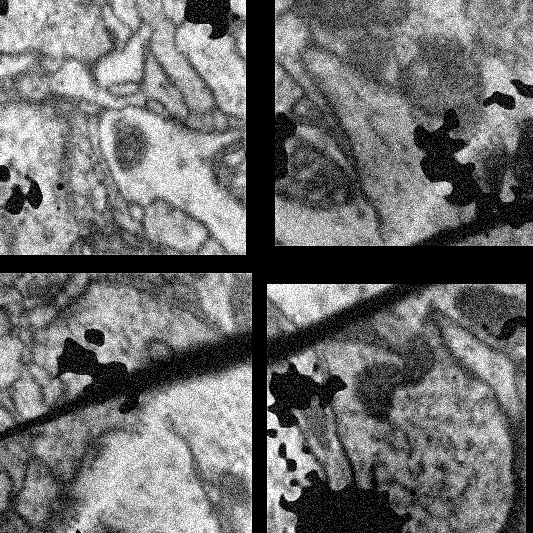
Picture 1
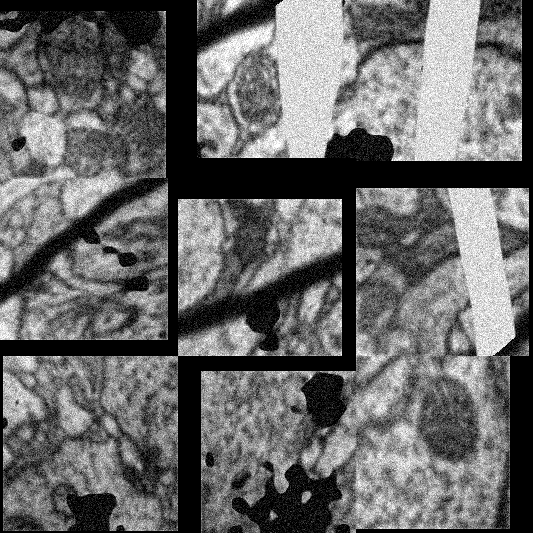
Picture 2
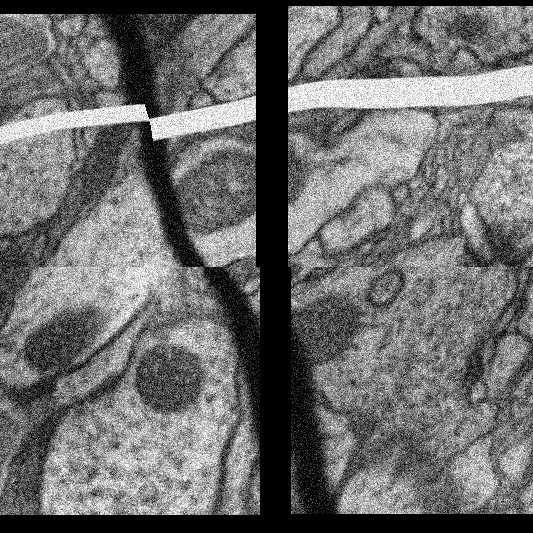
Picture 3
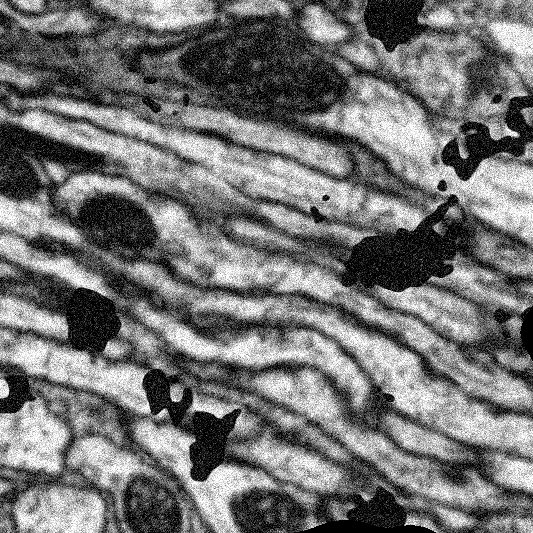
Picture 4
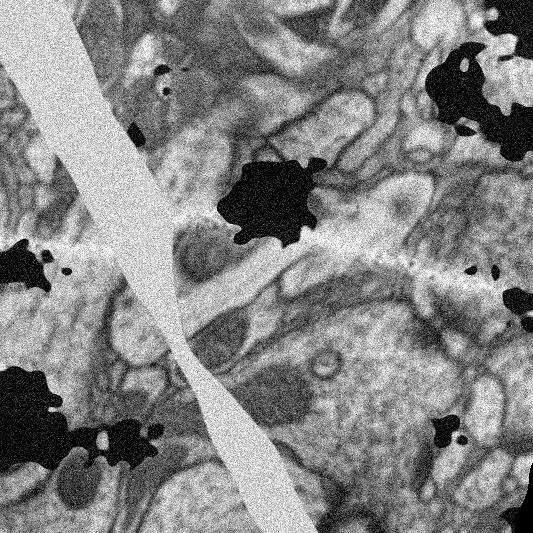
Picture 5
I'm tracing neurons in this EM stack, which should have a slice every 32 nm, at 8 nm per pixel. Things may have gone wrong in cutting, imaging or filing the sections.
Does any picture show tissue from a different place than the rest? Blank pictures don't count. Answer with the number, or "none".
4

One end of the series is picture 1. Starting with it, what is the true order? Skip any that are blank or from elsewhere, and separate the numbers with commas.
1, 5, 3, 2

